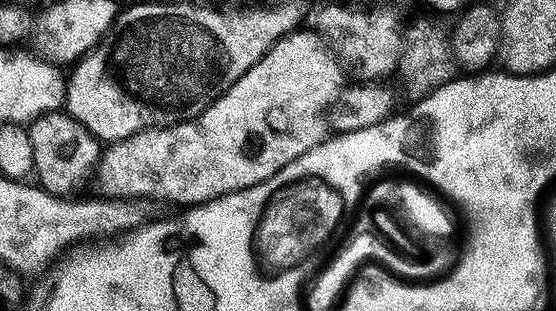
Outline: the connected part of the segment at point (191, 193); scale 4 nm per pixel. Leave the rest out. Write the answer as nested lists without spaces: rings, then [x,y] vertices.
[[[320,31],[290,32],[195,119],[166,128],[148,128],[131,138],[112,141],[100,153],[96,164],[95,178],[97,176],[97,188],[101,191],[98,193],[110,200],[158,200],[161,204],[192,206],[235,190],[247,190],[326,140],[331,132],[327,113],[347,87],[345,72],[347,68],[340,55]]]

